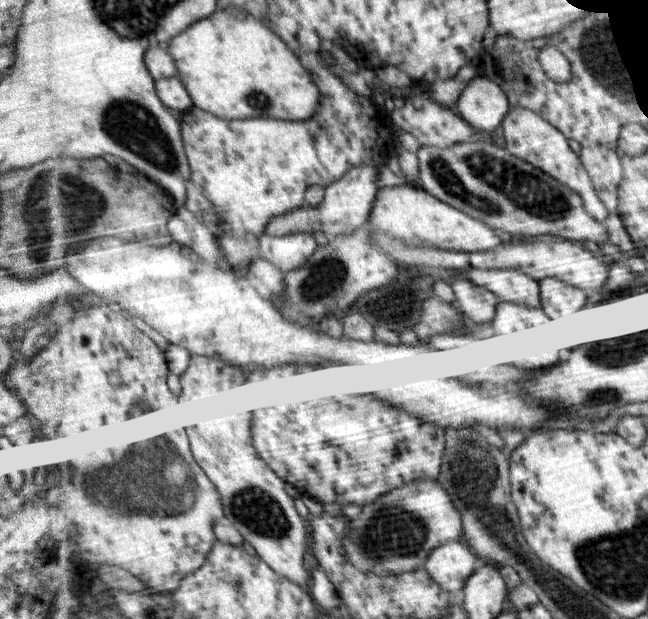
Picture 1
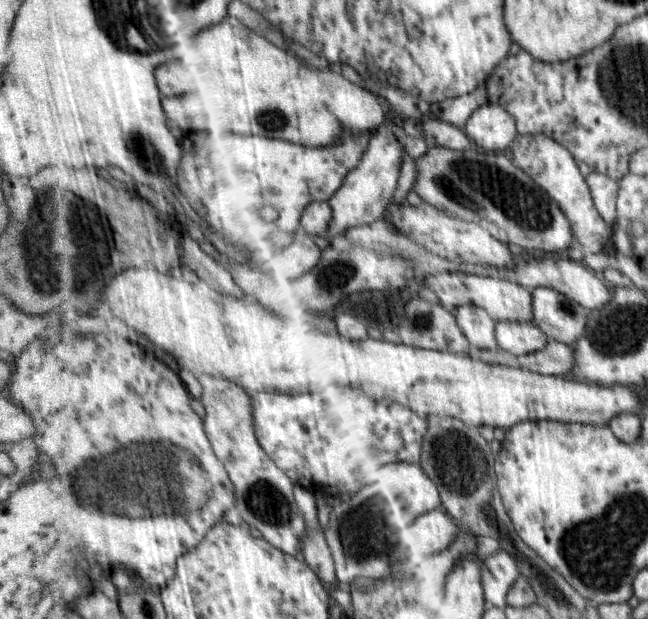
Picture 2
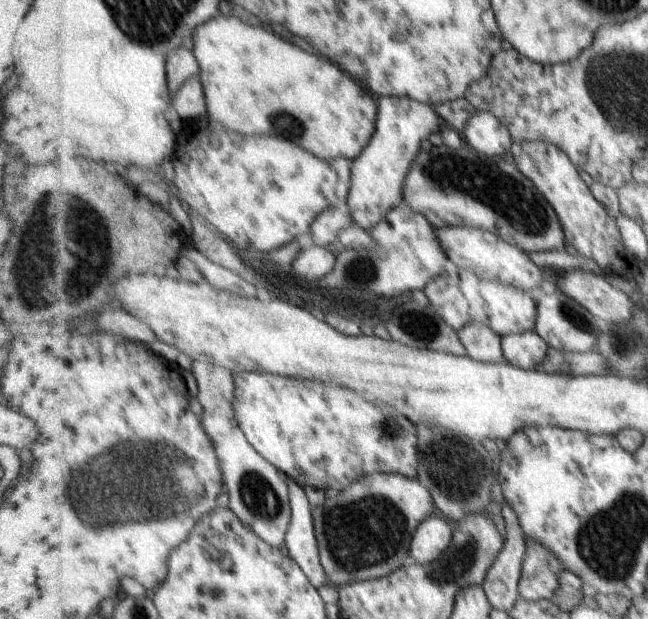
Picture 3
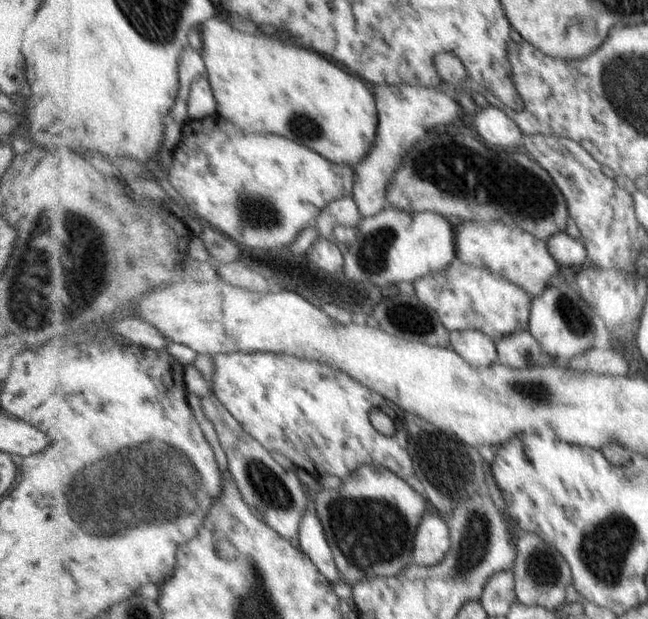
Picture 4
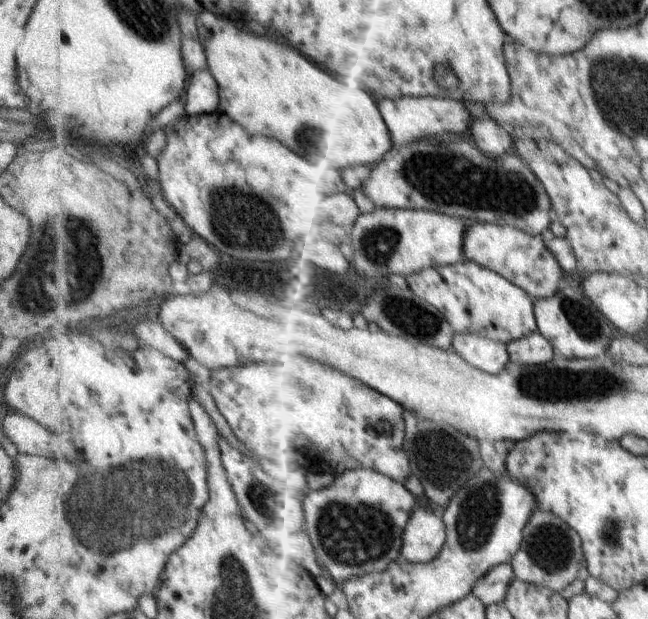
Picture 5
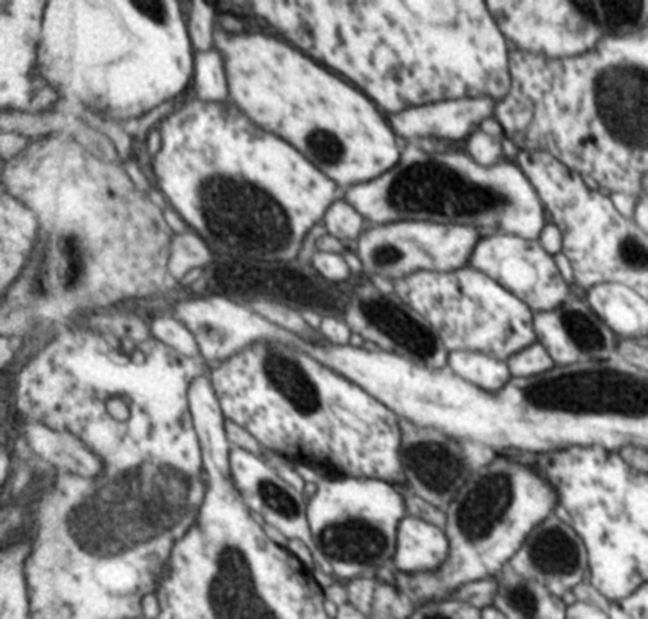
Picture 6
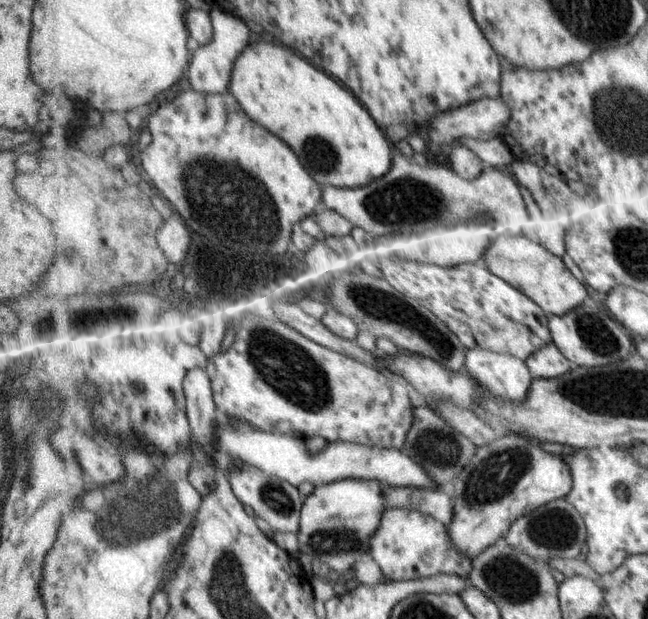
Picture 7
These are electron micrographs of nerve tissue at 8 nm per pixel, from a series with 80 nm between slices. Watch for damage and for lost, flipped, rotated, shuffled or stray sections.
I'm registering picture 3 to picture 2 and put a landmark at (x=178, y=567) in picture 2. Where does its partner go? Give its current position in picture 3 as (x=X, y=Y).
(x=170, y=569)

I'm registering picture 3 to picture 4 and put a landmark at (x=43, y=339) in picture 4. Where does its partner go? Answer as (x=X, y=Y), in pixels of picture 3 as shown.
(x=47, y=324)

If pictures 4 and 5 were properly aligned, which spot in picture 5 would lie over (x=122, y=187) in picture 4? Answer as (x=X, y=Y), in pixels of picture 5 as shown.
(x=119, y=186)

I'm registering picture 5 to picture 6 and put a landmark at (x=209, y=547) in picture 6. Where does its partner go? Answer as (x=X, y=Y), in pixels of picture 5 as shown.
(x=206, y=553)

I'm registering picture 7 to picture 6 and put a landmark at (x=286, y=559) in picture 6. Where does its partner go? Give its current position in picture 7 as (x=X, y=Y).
(x=281, y=560)

